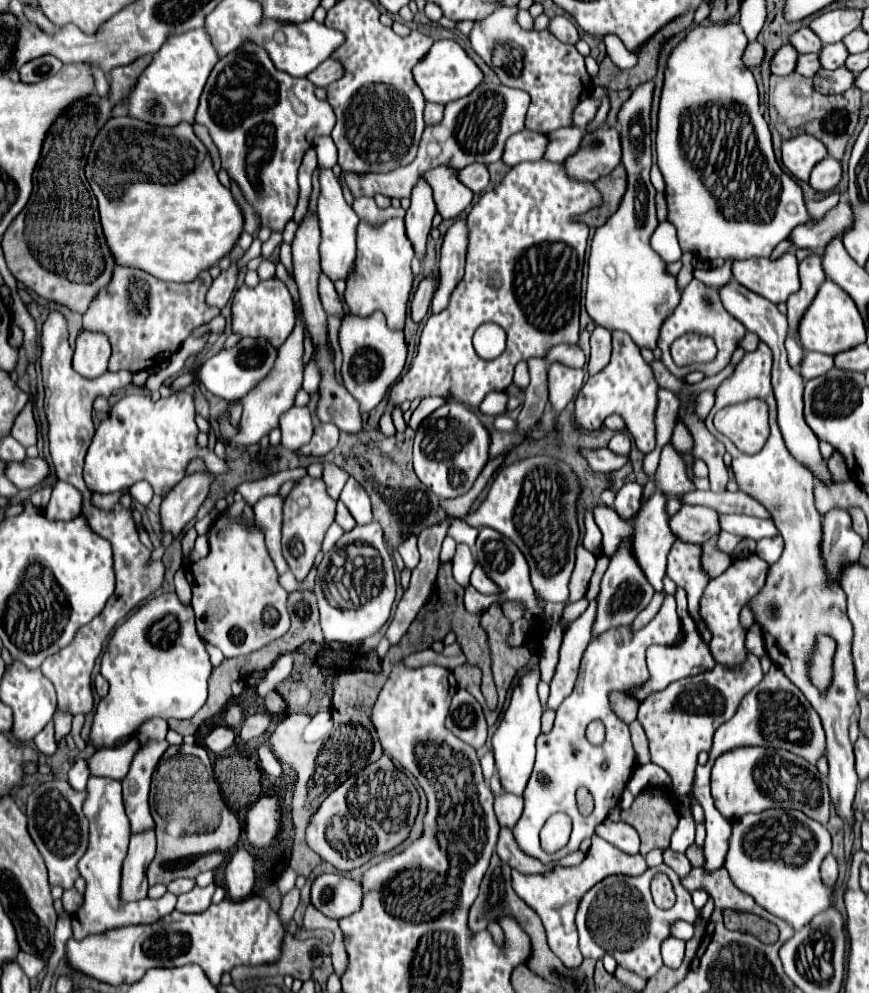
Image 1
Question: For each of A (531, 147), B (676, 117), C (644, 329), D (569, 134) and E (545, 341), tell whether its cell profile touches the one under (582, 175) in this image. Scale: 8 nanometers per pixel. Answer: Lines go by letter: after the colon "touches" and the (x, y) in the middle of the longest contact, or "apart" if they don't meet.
A: apart
B: apart
C: touches (620, 145)
D: touches (577, 149)
E: touches (572, 178)

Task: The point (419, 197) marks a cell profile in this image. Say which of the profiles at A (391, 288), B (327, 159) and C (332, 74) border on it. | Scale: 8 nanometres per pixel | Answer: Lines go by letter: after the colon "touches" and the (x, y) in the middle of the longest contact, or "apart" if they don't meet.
A: touches (408, 237)
B: apart
C: apart

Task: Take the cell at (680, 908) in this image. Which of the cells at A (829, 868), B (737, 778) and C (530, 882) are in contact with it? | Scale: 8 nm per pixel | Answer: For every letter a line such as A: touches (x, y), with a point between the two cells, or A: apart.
A: apart
B: apart
C: touches (586, 892)

